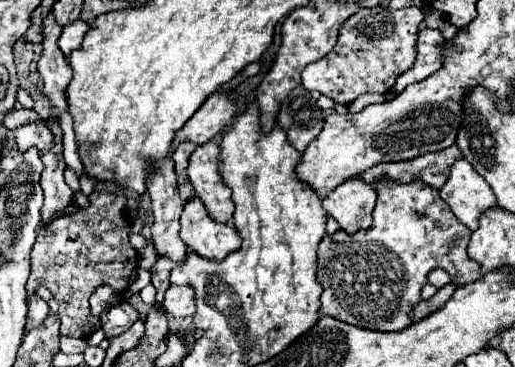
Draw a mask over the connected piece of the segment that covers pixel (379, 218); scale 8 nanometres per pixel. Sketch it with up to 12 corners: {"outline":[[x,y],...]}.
{"outline":[[421,180],[319,244],[321,314],[405,330],[433,268],[481,278],[471,230]]}

